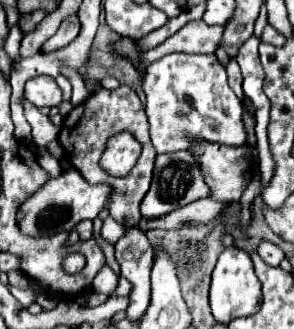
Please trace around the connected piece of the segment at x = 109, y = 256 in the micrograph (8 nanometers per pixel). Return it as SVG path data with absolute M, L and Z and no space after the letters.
M94 221L94 239L96 239L96 243L102 247L102 251L104 251L104 257L106 257L106 263L116 271L116 275L120 273L118 271L118 261L114 259L114 245L110 245L108 241L104 241L102 239L102 235L100 235L100 227L102 227L102 221Z

